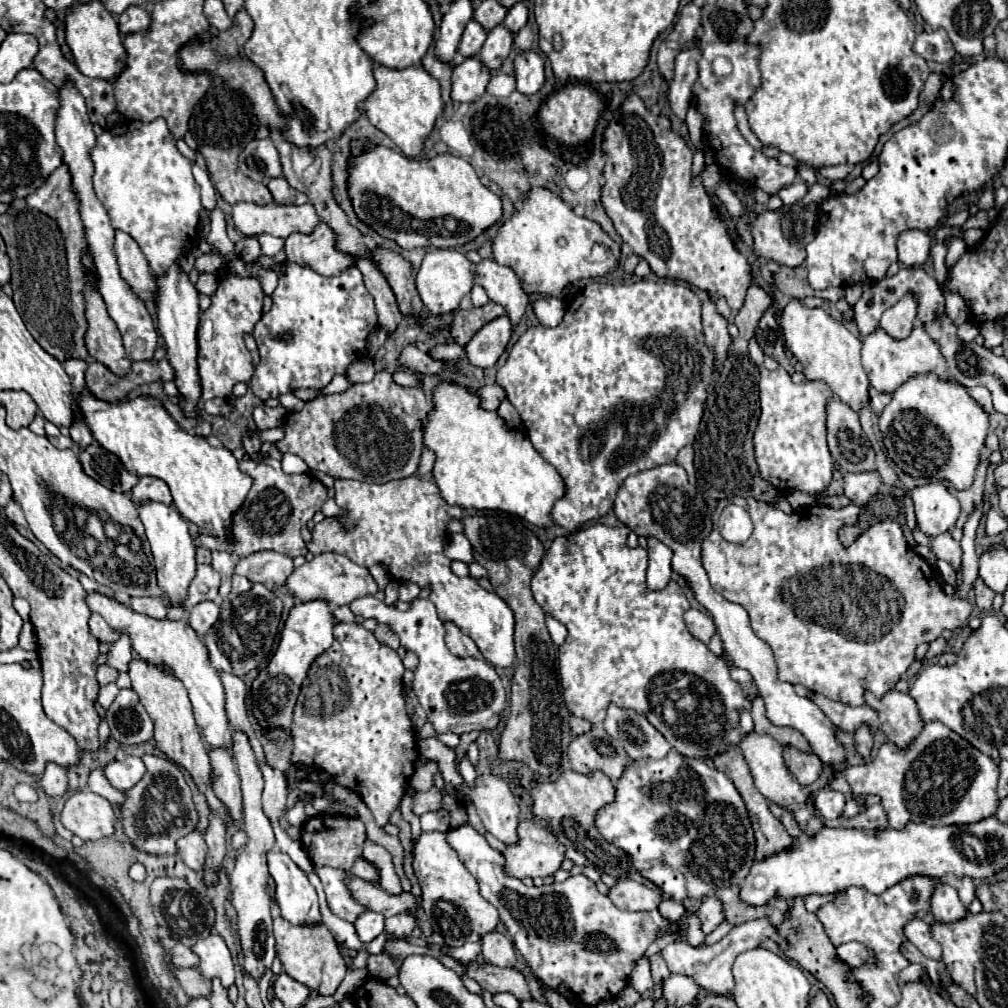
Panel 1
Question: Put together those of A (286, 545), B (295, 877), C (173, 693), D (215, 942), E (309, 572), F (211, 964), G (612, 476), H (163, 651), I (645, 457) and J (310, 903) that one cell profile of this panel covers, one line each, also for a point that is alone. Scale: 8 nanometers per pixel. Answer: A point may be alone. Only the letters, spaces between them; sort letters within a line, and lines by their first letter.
A
B J
C
D F
E
G I
H

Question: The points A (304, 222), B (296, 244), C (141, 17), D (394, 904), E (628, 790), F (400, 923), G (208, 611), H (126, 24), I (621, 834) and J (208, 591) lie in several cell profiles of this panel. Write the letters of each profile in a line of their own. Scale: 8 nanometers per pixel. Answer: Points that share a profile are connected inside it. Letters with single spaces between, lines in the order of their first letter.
A
B
C H
D
E I
F
G
J

